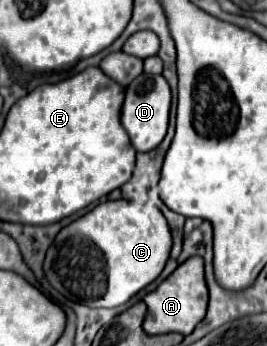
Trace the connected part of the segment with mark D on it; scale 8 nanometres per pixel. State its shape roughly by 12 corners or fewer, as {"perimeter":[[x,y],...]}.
{"perimeter":[[140,74],[120,120],[136,152],[164,140],[170,86]]}

